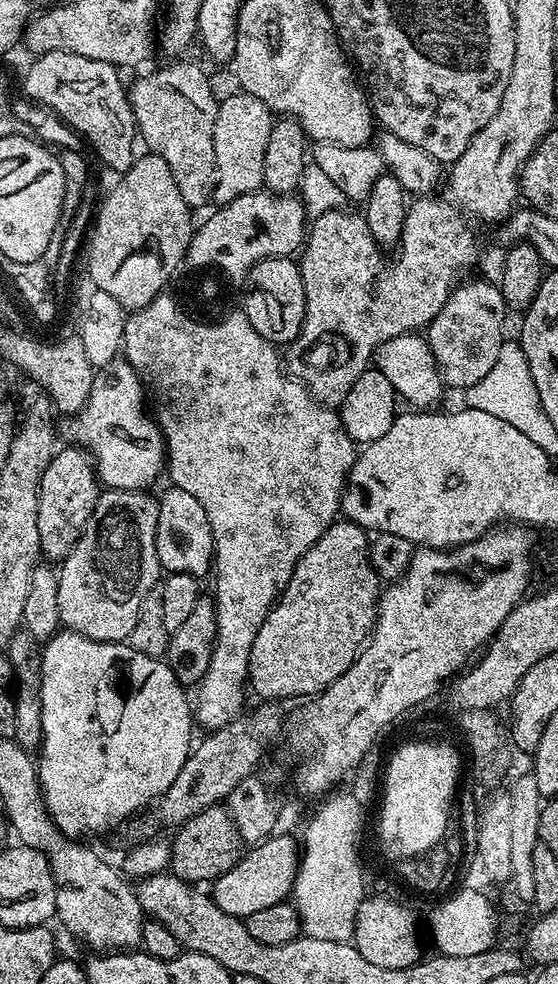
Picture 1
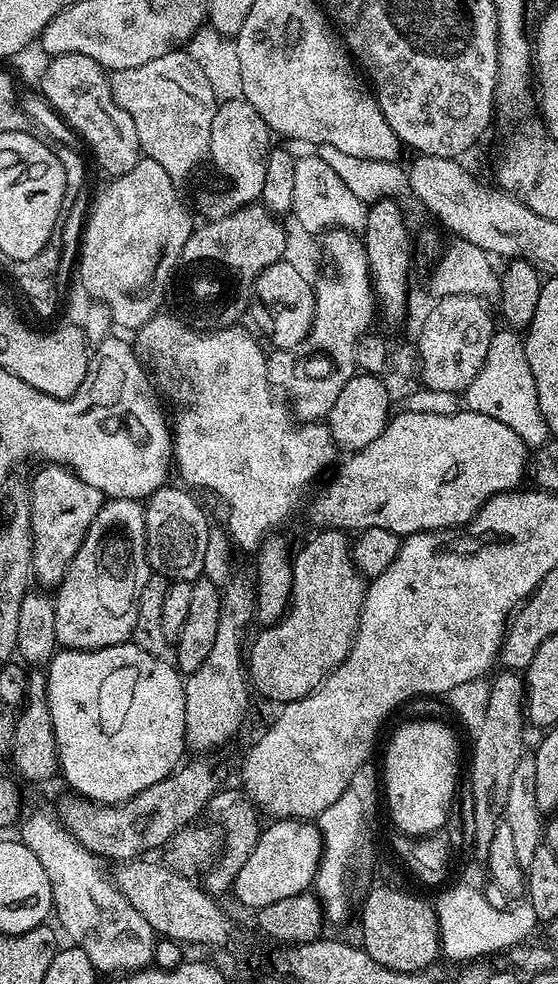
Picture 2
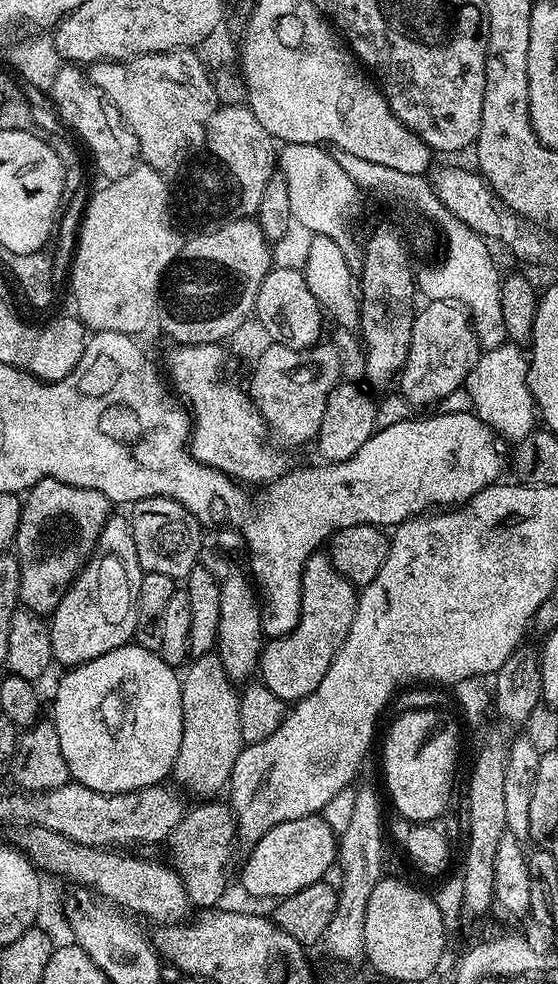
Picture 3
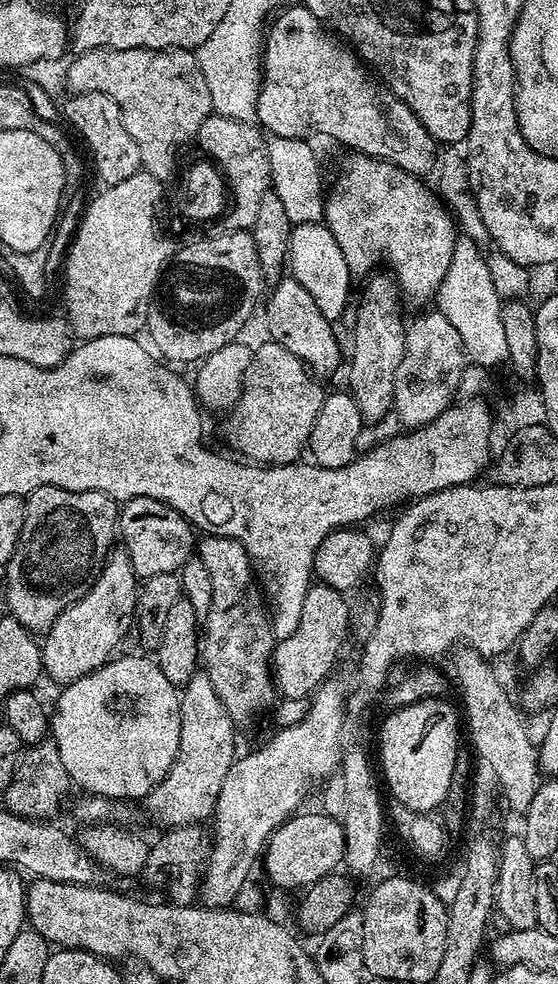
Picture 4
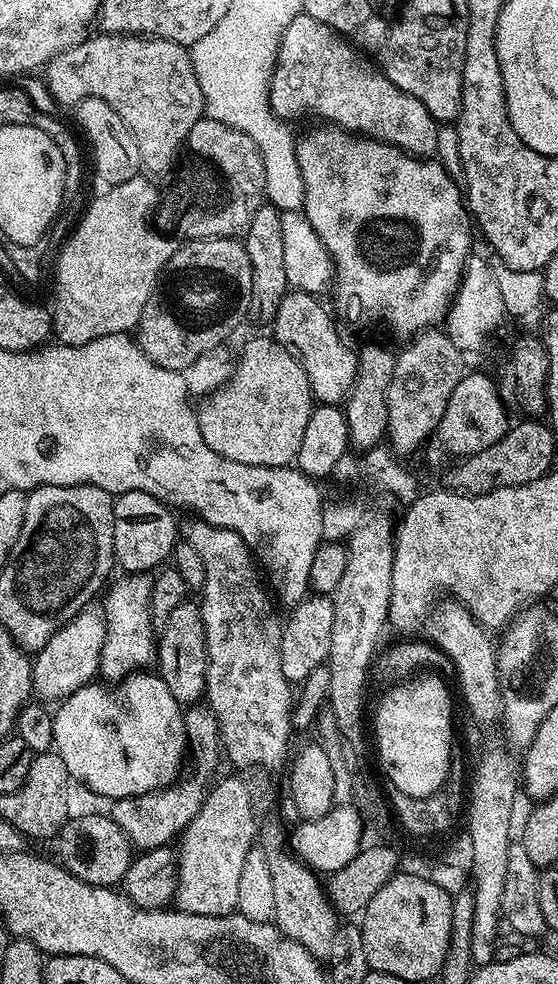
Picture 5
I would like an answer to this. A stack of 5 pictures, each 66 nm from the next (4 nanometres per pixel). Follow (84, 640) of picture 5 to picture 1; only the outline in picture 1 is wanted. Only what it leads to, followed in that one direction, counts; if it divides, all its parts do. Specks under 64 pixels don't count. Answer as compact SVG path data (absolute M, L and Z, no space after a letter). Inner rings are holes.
M117 488L101 491L78 542L58 568L58 610L67 631L114 644L127 641L134 630L142 598L149 588L157 587L162 576L156 553L160 501L150 493Z

